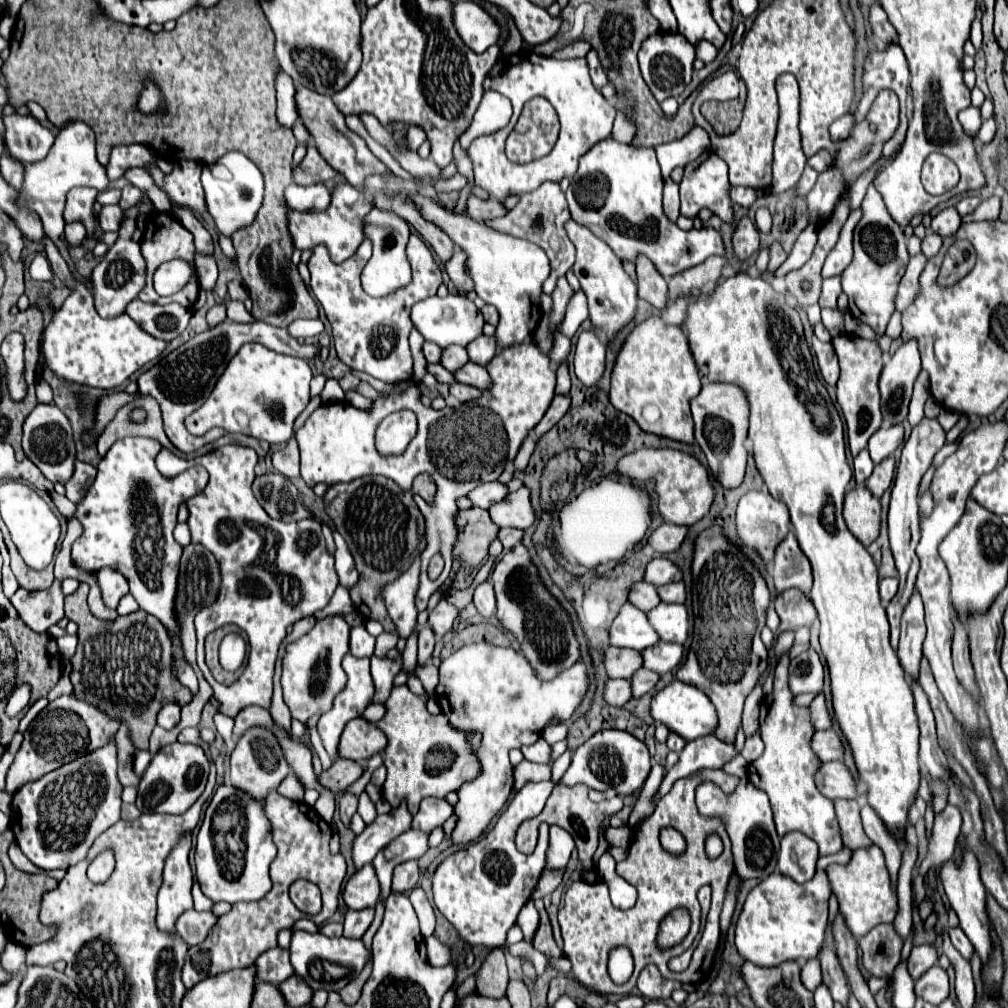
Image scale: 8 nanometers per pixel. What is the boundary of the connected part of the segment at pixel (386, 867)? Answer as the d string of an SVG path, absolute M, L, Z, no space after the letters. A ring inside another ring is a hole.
M415 829L405 831L395 841L391 841L375 859L373 867L377 871L381 883L381 901L391 895L391 877L393 867L409 859L421 859L429 851L429 833L421 833Z

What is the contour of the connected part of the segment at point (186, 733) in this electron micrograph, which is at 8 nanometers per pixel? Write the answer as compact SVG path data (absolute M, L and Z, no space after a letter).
M189 727L189 729L183 729L183 731L179 733L179 741L197 743L197 745L201 745L201 747L207 751L207 755L209 755L209 745L207 745L207 743L203 743L203 741L199 739L199 729L197 729L197 727Z

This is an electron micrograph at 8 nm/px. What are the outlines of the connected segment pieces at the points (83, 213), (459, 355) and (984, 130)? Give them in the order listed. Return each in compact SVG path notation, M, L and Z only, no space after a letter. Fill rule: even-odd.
M75 187L67 193L65 203L65 221L83 221L87 227L87 237L93 235L93 201L95 201L95 189L87 187Z
M451 345L449 349L443 349L441 365L445 365L449 371L459 371L467 363L469 363L469 355L467 355L467 349L465 347Z
M991 117L991 119L983 121L983 125L981 125L977 137L979 137L981 143L989 143L989 141L995 137L995 131L997 131L997 125L995 125L995 119Z

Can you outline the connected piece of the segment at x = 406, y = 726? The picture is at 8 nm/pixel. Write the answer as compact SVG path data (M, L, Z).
M407 685L393 687L391 697L385 701L387 713L377 723L377 727L381 727L389 739L387 749L383 751L383 759L385 759L385 767L387 767L387 781L383 785L383 797L389 801L389 805L393 809L397 809L401 805L401 801L405 801L411 815L417 813L421 799L445 797L449 791L457 791L465 781L471 781L479 773L477 759L473 757L473 753L469 753L469 749L473 745L477 745L477 735L473 737L473 741L469 745L469 741L465 739L465 733L455 733L455 729L449 729L445 715L429 715L425 709L425 701L427 701L427 697L413 695L407 689Z

